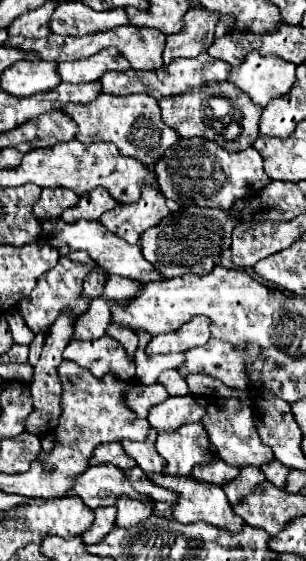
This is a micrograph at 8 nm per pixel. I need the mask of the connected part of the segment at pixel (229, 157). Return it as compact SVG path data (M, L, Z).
M201 137L181 139L175 143L175 147L167 149L163 159L153 165L153 171L157 175L161 193L183 207L199 205L229 209L233 201L259 191L271 181L263 171L263 157L257 149L249 147L239 153L227 153L215 141Z

